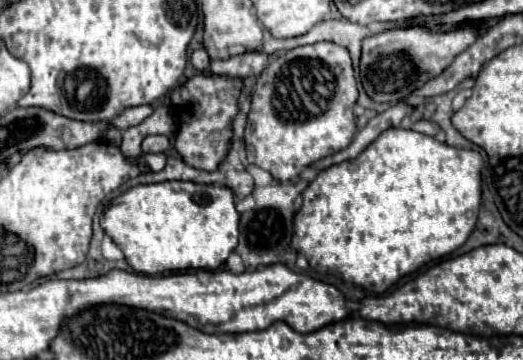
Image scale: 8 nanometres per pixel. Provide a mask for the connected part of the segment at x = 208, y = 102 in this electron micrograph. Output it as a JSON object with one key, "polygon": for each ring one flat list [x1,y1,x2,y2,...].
{"polygon":[[197,75,171,93,173,115,179,123,175,135,175,149,179,151,185,163,197,169,213,171,223,161,233,137,231,123,239,109,237,99,241,87,243,87,241,79,221,77,221,75]]}

